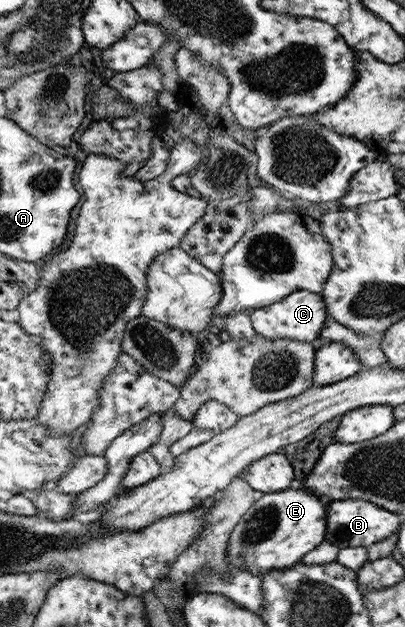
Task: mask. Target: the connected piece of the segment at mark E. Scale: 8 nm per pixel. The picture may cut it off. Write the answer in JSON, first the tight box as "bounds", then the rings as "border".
{"bounds":[226,484,328,575],"border":[[[298,484],[280,492],[266,493],[251,506],[237,522],[235,529],[230,533],[226,557],[228,563],[235,567],[246,567],[253,574],[261,575],[273,569],[292,568],[299,564],[305,555],[319,547],[326,539],[328,521],[328,502],[311,489],[304,489]]]}

